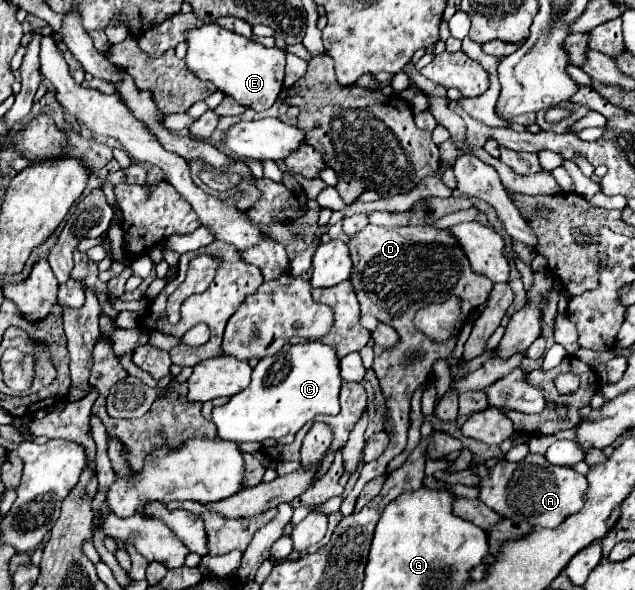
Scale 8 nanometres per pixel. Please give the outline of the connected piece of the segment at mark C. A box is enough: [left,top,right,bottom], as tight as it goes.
[212,341,342,443]

